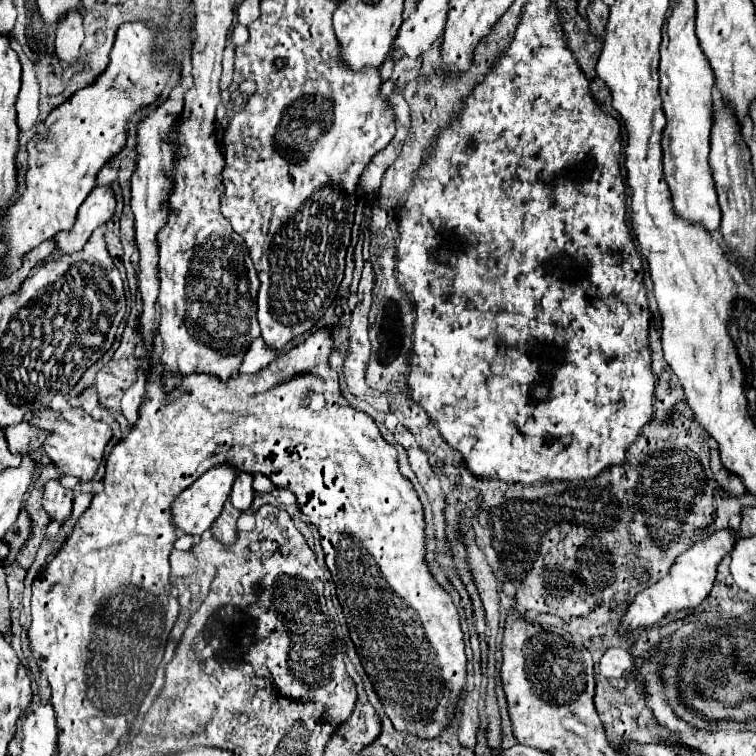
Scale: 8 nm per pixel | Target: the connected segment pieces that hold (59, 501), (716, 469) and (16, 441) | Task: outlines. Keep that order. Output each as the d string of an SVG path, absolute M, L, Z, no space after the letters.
M51 479L43 491L43 509L49 513L51 519L65 523L71 515L73 491L65 489L59 479Z
M711 439L711 471L713 471L717 483L721 485L721 489L723 489L725 493L729 493L729 495L733 495L733 497L745 495L747 489L743 487L743 483L741 483L733 473L729 473L729 471L721 465L721 461L719 461L719 449L717 449L717 443L715 443L713 439Z
M23 421L19 425L7 427L5 435L7 435L7 443L9 443L11 451L25 453L27 447L29 449L39 449L43 439L47 437L47 431L39 431L39 427L31 427L29 421Z

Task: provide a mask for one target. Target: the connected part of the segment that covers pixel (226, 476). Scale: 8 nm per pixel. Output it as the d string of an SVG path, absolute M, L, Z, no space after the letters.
M223 463L219 467L211 467L211 471L203 473L191 487L187 487L187 491L183 491L175 503L171 505L173 511L173 523L179 531L185 531L189 535L201 535L203 531L207 531L211 527L211 523L217 519L217 515L223 511L223 503L229 499L231 487L235 483L235 475L239 471L235 471L235 467L231 467L231 463Z

